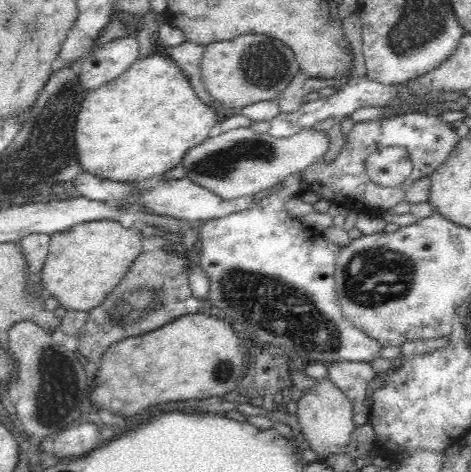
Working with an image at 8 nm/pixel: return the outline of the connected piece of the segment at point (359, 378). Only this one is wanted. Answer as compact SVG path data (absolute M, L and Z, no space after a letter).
M335 361L326 363L328 379L347 396L353 410L355 426L369 424L373 400L367 397L367 383L374 378L367 362Z

